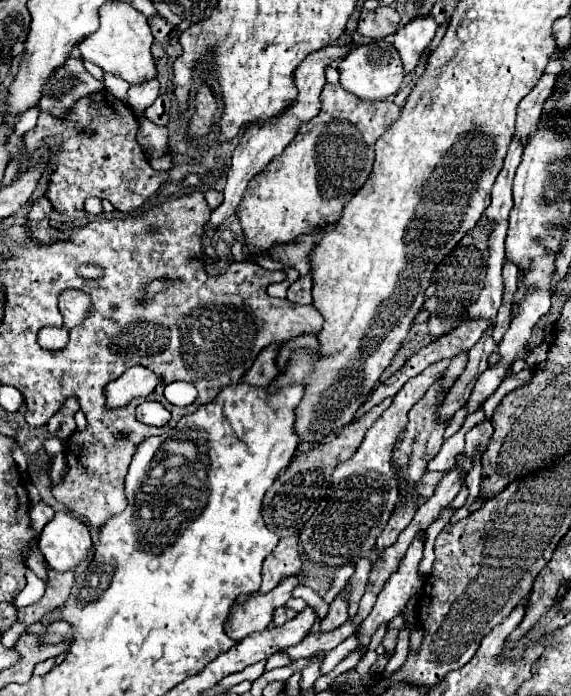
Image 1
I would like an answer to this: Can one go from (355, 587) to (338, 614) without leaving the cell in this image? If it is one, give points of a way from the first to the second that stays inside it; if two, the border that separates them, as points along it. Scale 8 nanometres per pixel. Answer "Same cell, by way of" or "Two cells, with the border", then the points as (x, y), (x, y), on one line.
Two cells, with the border (339, 594), (342, 594), (348, 600), (349, 618)

